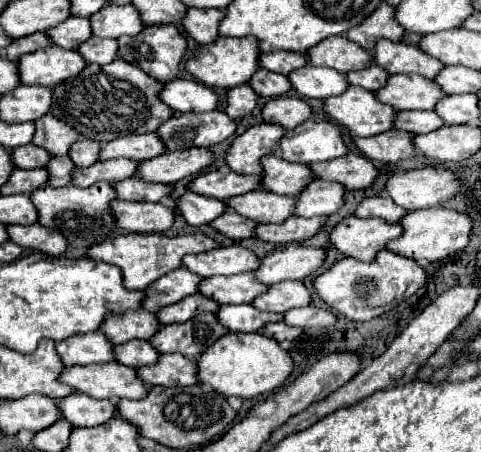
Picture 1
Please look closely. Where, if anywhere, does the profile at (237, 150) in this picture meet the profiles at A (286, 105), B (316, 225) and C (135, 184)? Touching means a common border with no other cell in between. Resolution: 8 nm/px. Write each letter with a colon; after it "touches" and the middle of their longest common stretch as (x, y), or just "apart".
A: touches (276, 123)
B: apart
C: apart

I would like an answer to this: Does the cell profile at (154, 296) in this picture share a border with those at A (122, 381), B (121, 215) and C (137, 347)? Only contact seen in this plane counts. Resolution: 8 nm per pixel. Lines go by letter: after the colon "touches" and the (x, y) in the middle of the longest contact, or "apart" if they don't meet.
A: apart
B: apart
C: apart

